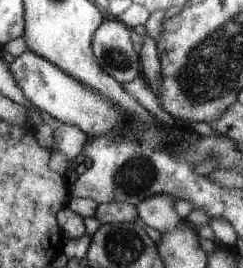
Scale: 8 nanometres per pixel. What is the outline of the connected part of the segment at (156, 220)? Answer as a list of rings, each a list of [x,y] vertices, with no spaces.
[[[155,194],[136,207],[138,218],[161,234],[171,232],[183,221],[175,211],[175,200],[171,194]]]

